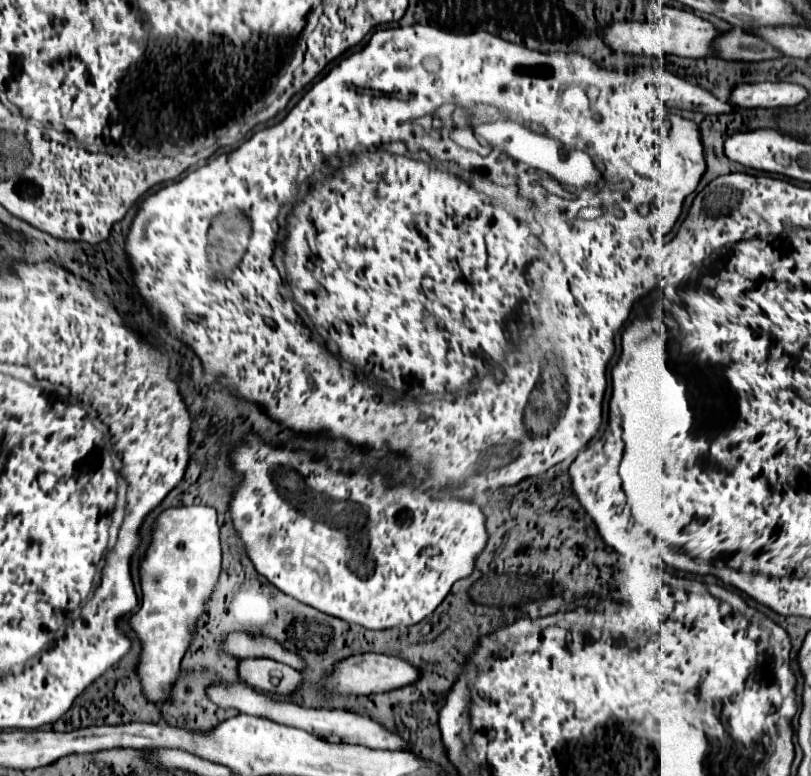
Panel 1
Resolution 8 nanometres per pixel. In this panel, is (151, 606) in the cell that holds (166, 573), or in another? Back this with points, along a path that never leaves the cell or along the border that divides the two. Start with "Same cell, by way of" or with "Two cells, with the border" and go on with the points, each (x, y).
Same cell, by way of (170, 596)

